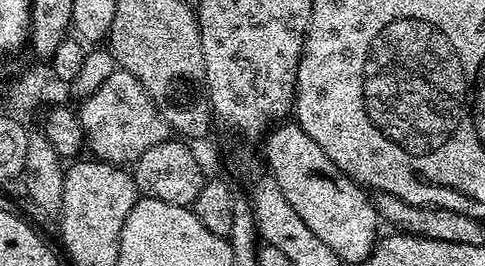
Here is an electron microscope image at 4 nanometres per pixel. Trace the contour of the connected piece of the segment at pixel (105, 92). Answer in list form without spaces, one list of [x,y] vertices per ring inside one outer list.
[[[117,68],[110,74],[106,83],[98,87],[89,97],[83,98],[81,109],[78,109],[78,120],[84,129],[87,148],[92,148],[91,156],[111,165],[131,166],[152,145],[169,140],[168,125],[157,113],[150,95],[126,70]]]

